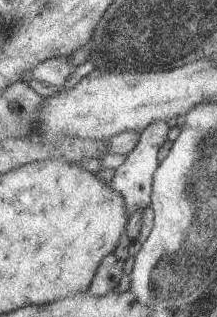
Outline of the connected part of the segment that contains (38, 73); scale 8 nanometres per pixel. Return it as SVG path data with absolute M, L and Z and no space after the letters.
M60 56L50 58L33 67L29 72L23 72L22 81L28 82L32 79L57 85L60 89L64 88L64 84L68 81L68 77L74 73L76 66L70 65L69 56Z

